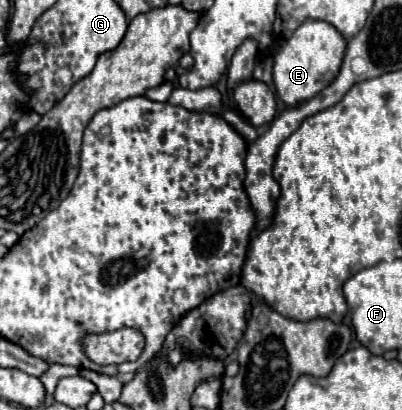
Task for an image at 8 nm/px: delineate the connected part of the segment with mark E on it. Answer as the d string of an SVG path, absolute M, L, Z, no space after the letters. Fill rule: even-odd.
M306 19L292 33L286 45L274 55L274 85L280 99L286 105L294 107L312 99L316 93L328 87L340 71L344 51L346 51L346 39L334 25L320 19Z

